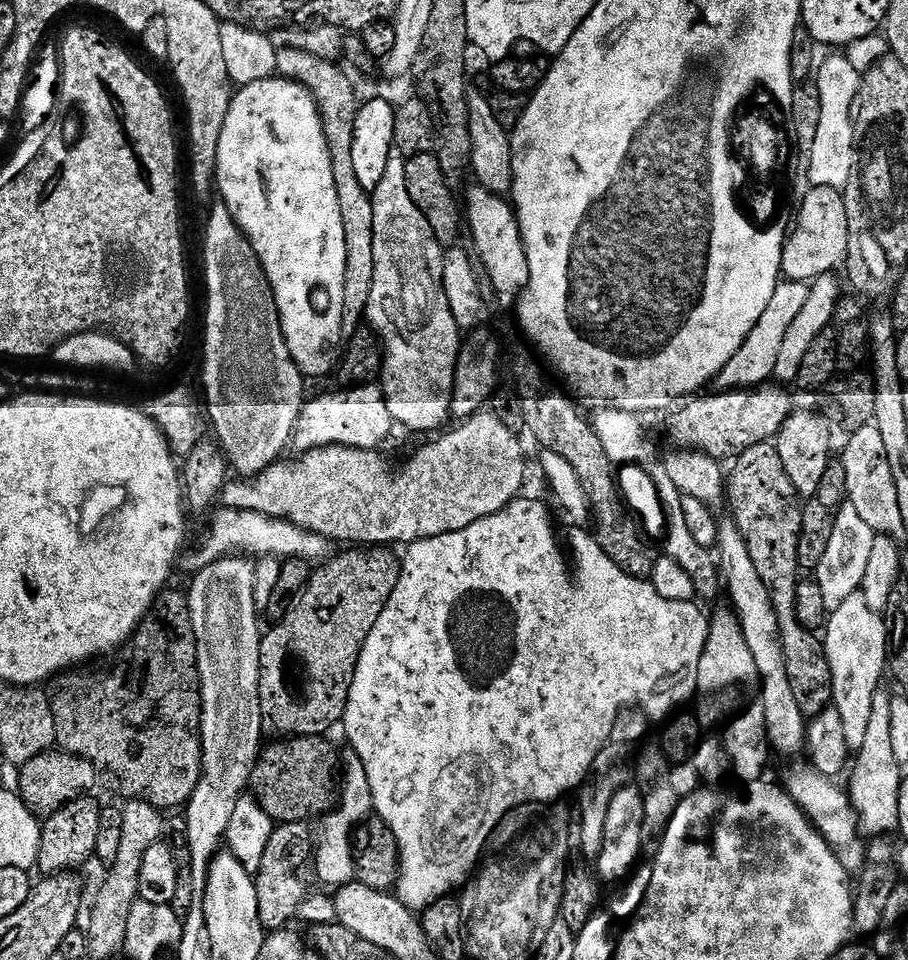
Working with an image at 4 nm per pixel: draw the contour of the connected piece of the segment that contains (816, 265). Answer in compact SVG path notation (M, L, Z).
M809 187L804 201L800 204L800 213L796 216L796 229L784 241L782 266L783 279L800 284L817 280L819 276L835 273L836 267L848 259L848 223L846 206L841 193L832 189Z

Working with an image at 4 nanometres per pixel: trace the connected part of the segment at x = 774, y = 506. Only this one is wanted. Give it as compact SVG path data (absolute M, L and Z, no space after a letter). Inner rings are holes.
M752 448L739 457L736 466L732 476L730 472L726 480L726 505L732 511L732 520L744 539L744 548L748 551L745 552L746 559L754 564L758 578L768 591L774 606L774 618L781 622L795 621L798 602L796 585L802 572L798 562L804 516L802 501L790 478L786 478L782 458L778 458L776 451Z

